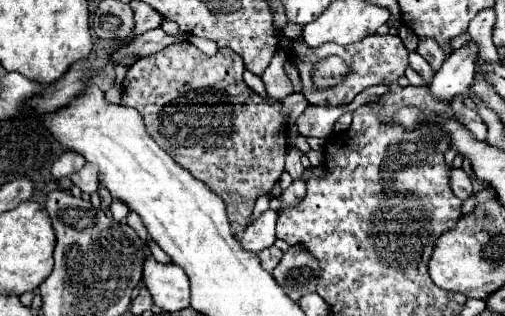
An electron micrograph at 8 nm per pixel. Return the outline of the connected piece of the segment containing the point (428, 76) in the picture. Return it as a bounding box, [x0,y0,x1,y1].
[408,51,434,83]

